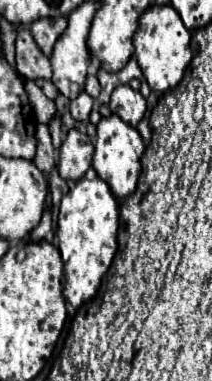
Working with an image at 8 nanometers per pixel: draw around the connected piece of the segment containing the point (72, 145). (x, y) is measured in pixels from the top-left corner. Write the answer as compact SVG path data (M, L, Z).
M76 129L68 131L60 147L60 161L58 161L60 177L66 181L82 179L92 165L92 157L94 157L94 145L90 137Z

